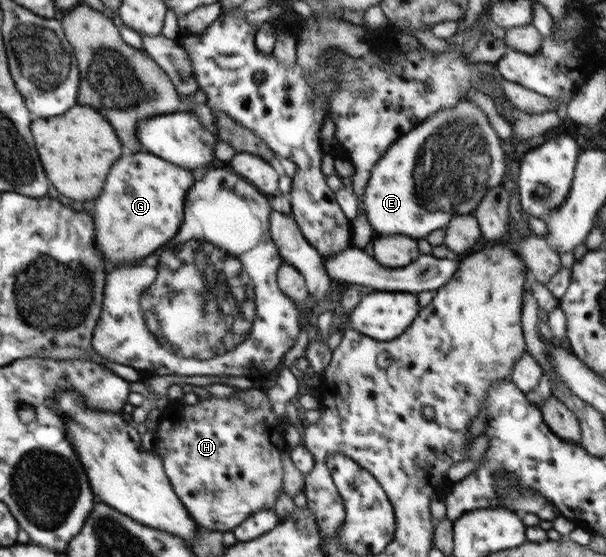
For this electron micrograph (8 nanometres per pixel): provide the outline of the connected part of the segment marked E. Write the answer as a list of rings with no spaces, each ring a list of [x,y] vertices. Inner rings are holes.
[[[458,101],[452,109],[434,113],[398,138],[372,168],[364,190],[363,212],[374,228],[375,237],[402,234],[426,238],[432,231],[445,227],[456,214],[473,213],[489,189],[503,184],[507,161],[502,143],[486,112],[471,101]]]

